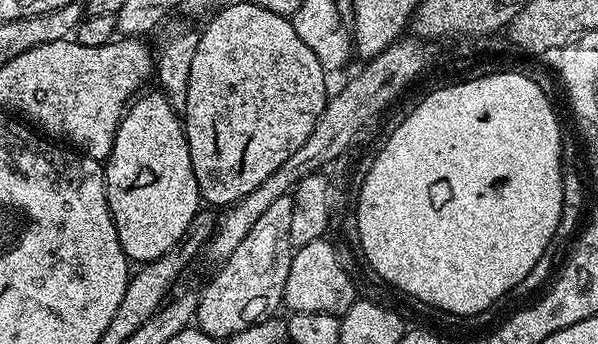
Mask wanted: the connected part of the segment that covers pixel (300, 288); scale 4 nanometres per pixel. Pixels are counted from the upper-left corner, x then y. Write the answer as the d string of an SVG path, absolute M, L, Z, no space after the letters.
M328 238L306 242L306 246L293 251L283 302L283 307L288 308L289 313L321 312L341 317L357 299L358 293L354 282L346 274L344 260Z

